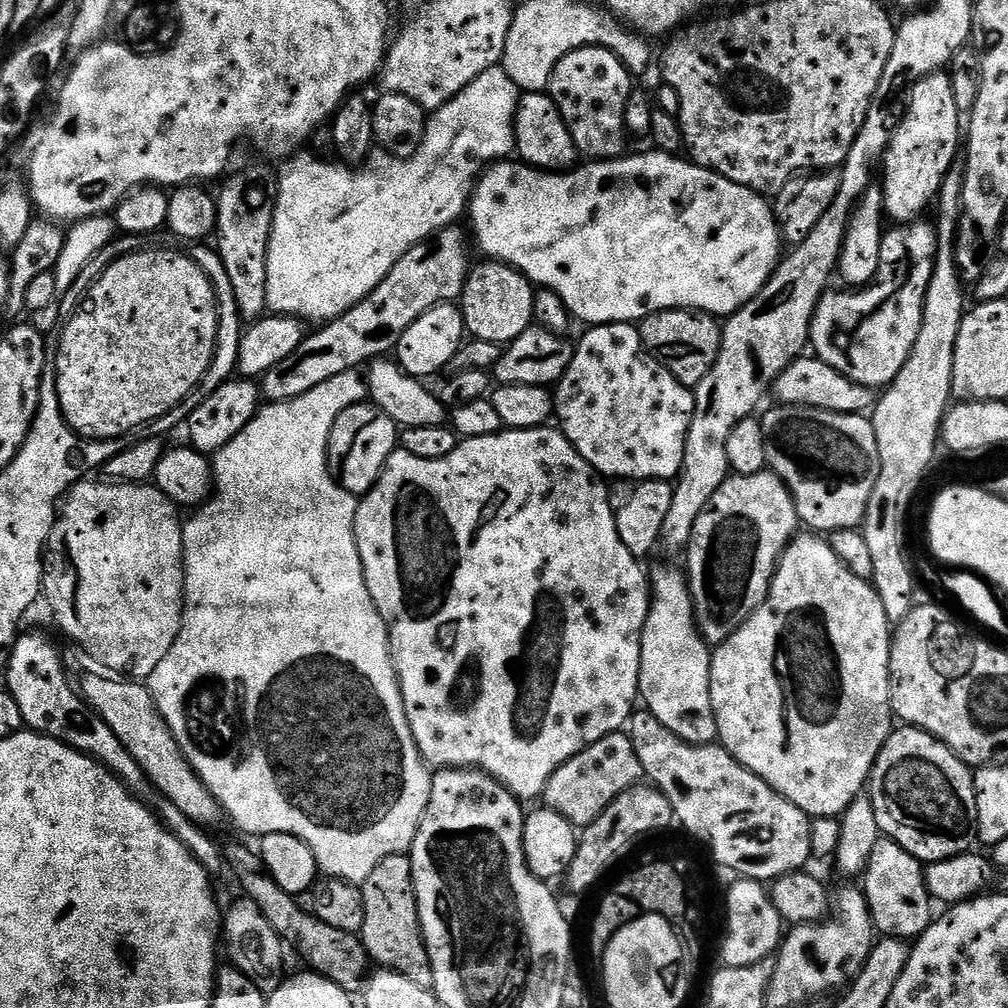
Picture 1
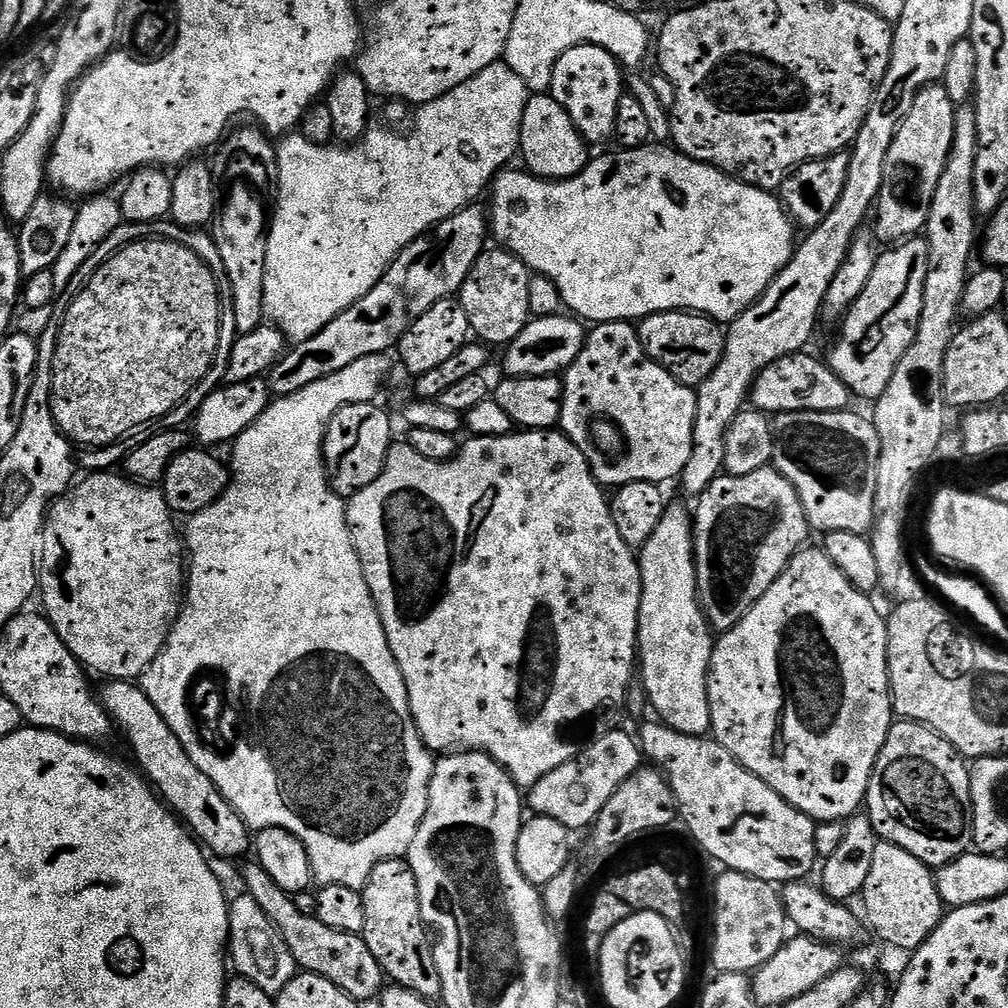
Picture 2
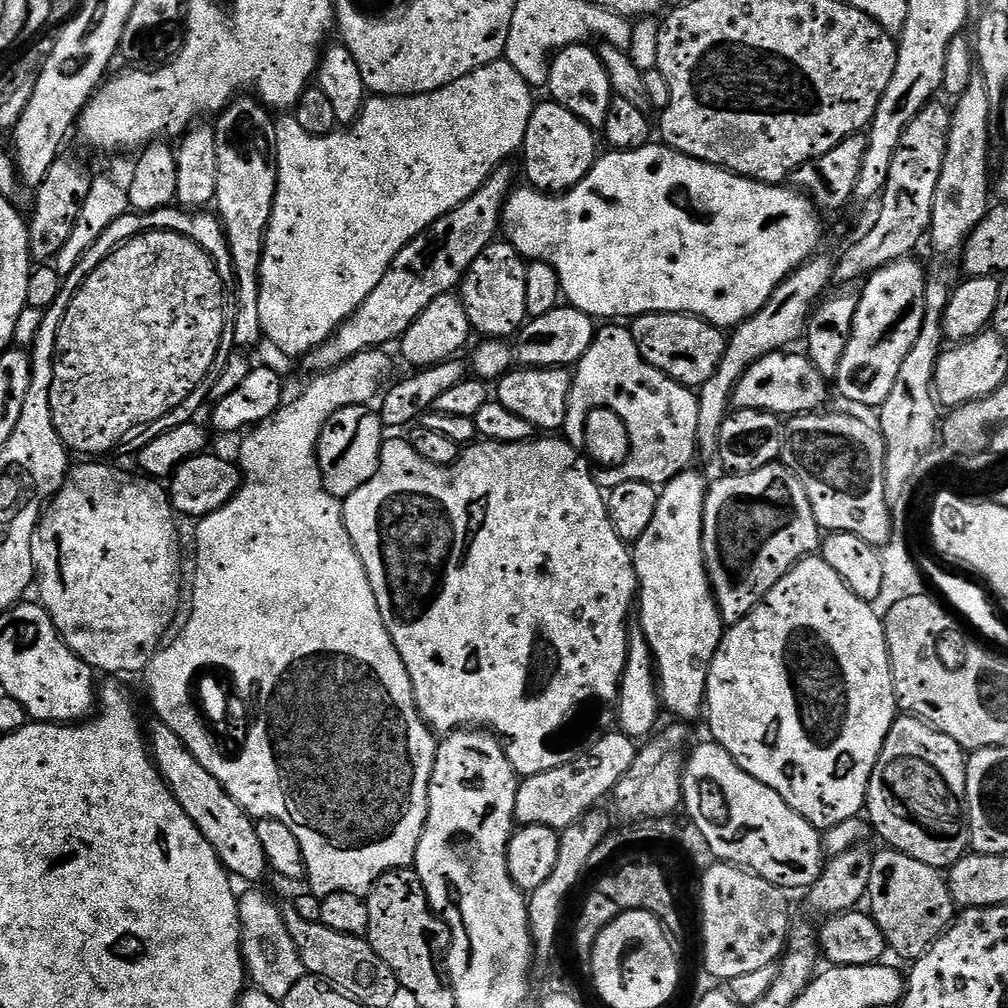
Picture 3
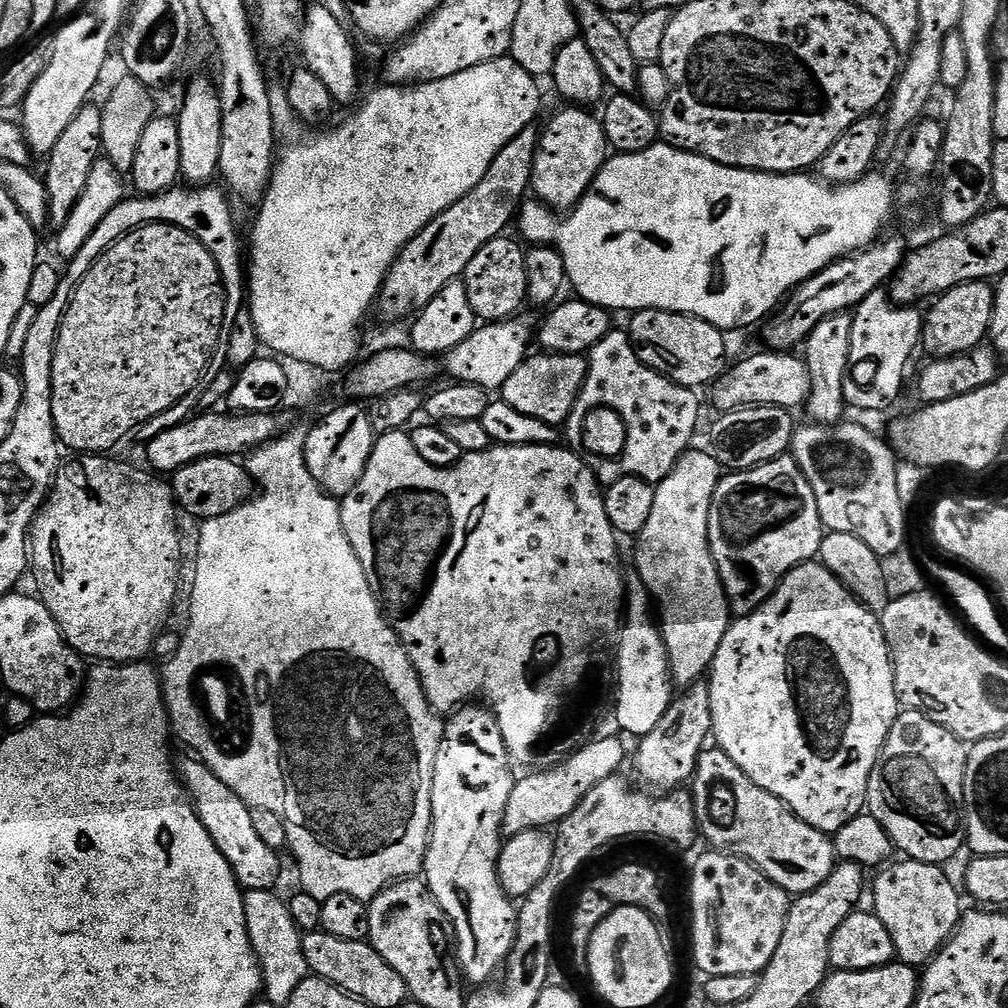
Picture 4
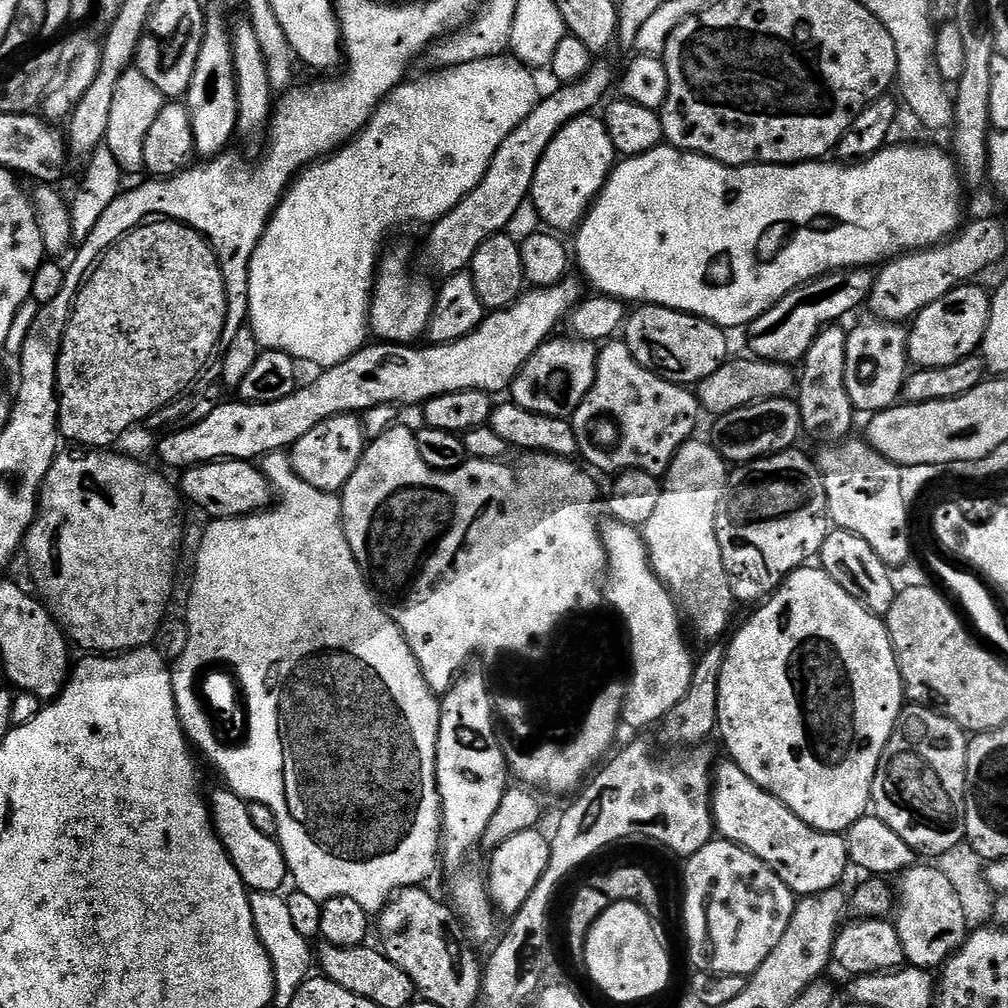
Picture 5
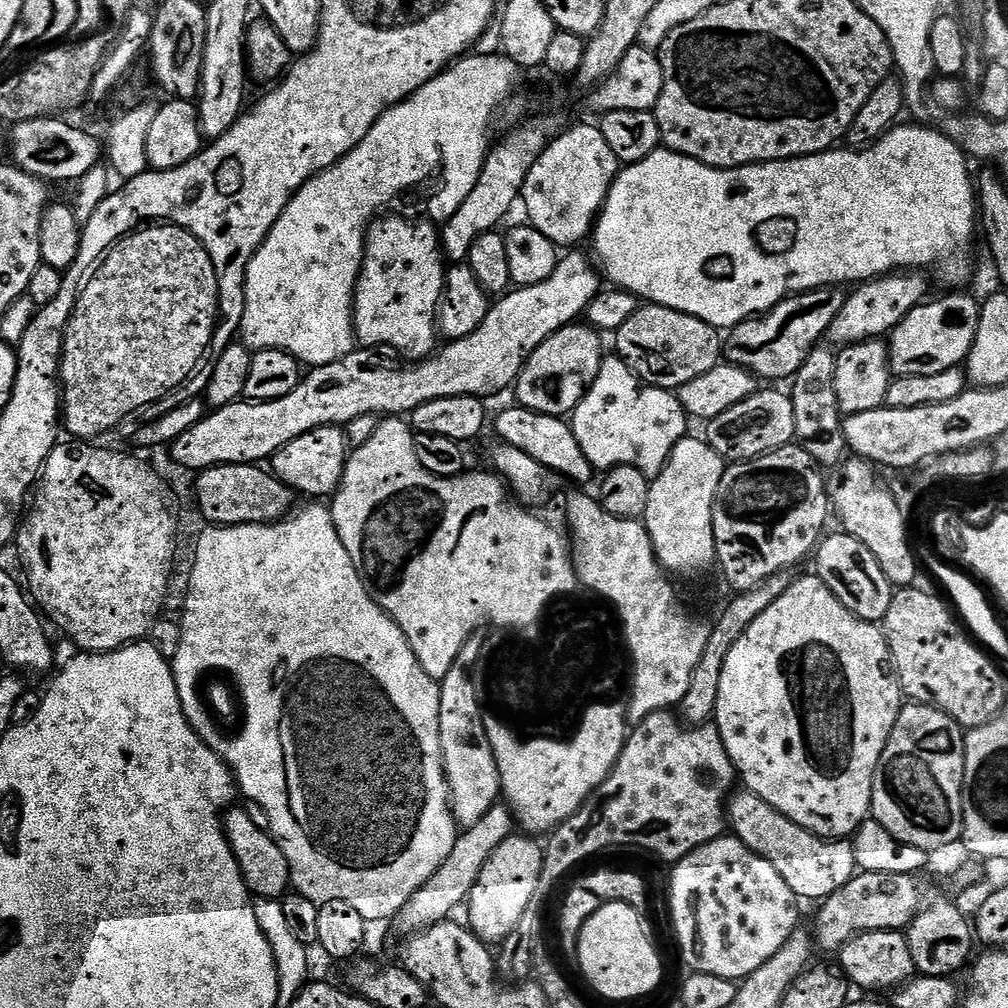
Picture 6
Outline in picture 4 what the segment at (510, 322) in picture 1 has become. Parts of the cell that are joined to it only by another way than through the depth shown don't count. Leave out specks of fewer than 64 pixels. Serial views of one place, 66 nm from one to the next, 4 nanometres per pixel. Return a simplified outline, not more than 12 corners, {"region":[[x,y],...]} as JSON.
{"region":[[495,236],[462,283],[477,321],[511,320],[528,300],[526,248]]}

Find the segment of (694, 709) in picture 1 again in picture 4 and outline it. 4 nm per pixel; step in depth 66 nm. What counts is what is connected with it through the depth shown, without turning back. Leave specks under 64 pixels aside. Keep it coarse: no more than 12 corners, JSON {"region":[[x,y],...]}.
{"region":[[685,452],[635,541],[675,683],[711,669],[730,623],[708,541],[722,479]]}

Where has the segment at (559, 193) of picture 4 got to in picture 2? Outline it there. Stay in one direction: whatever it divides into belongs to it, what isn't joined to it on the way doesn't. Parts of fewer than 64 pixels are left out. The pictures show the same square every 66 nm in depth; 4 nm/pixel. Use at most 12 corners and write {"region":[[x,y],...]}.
{"region":[[551,94],[522,114],[519,159],[542,180],[569,180],[590,145]]}

